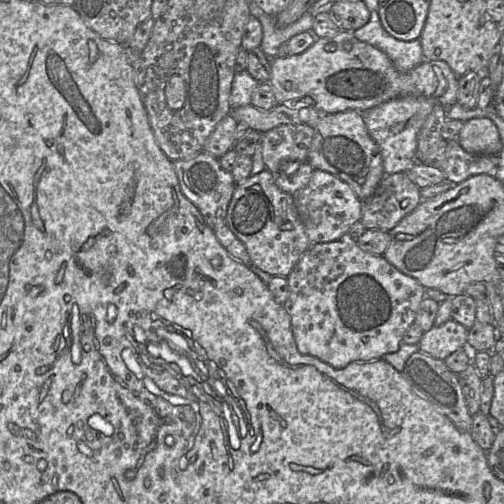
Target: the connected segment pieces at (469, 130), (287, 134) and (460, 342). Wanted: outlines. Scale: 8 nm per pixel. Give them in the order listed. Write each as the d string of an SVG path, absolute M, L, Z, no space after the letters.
M473 118L464 122L458 143L467 152L477 155L498 155L502 149L498 128L489 118Z
M283 124L262 134L262 158L272 174L280 174L280 167L287 162L308 162L309 149L315 129L304 124Z
M449 319L441 326L433 326L419 342L419 350L436 359L445 360L452 353L467 349L468 329Z

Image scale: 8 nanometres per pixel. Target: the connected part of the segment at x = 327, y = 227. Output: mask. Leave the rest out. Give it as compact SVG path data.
M315 169L309 183L293 193L292 197L312 244L340 239L362 217L362 201L352 187L337 176L323 170Z

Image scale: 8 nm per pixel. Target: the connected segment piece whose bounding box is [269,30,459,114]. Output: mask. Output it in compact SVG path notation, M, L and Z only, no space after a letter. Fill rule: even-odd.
M342 30L334 37L315 38L314 43L304 52L288 57L270 59L271 73L269 83L278 104L304 96L313 99L313 105L325 114L356 110L364 112L389 100L402 96L424 96L436 99L443 106L457 103L458 79L449 65L442 60L422 61L408 72L400 72L390 58L378 48L358 40L353 31ZM335 42L334 51L328 51L326 45Z

